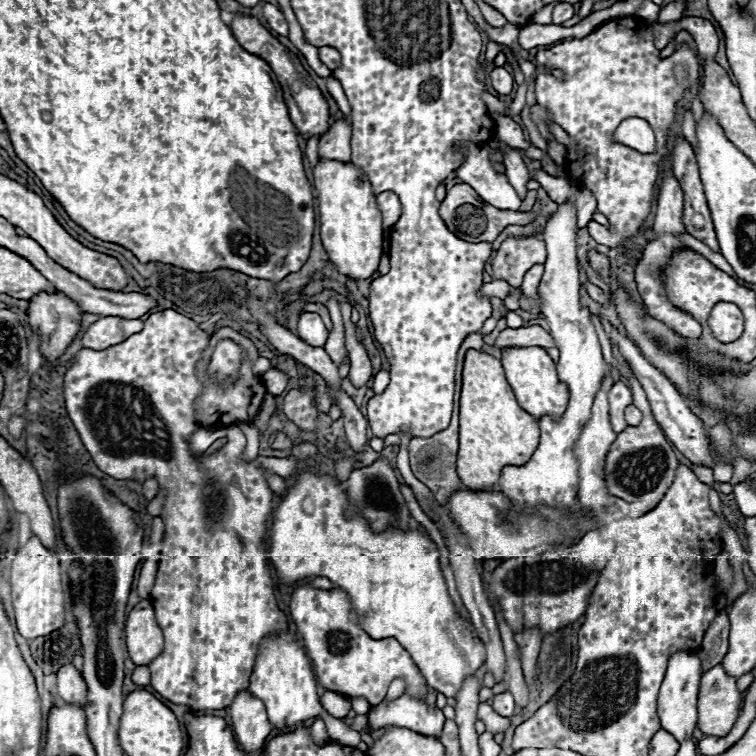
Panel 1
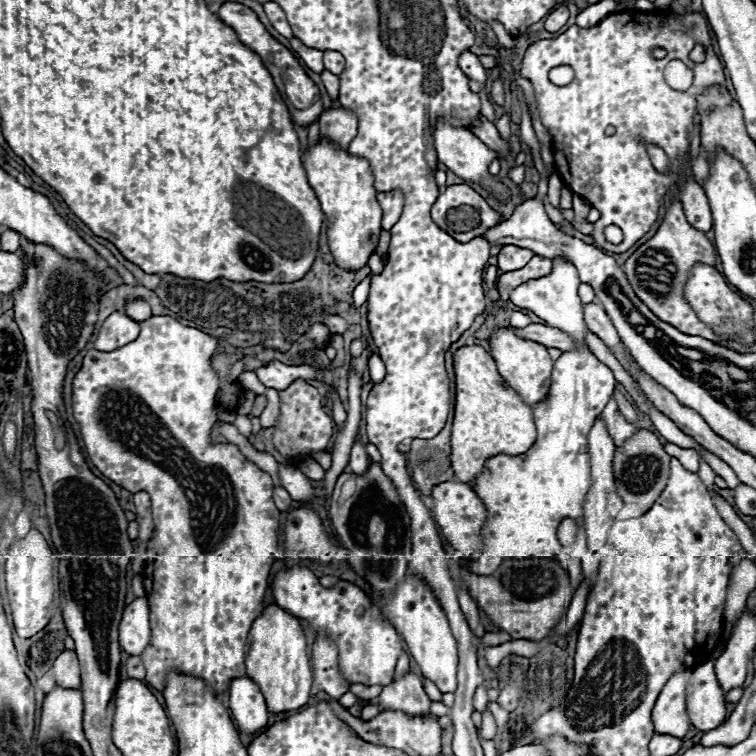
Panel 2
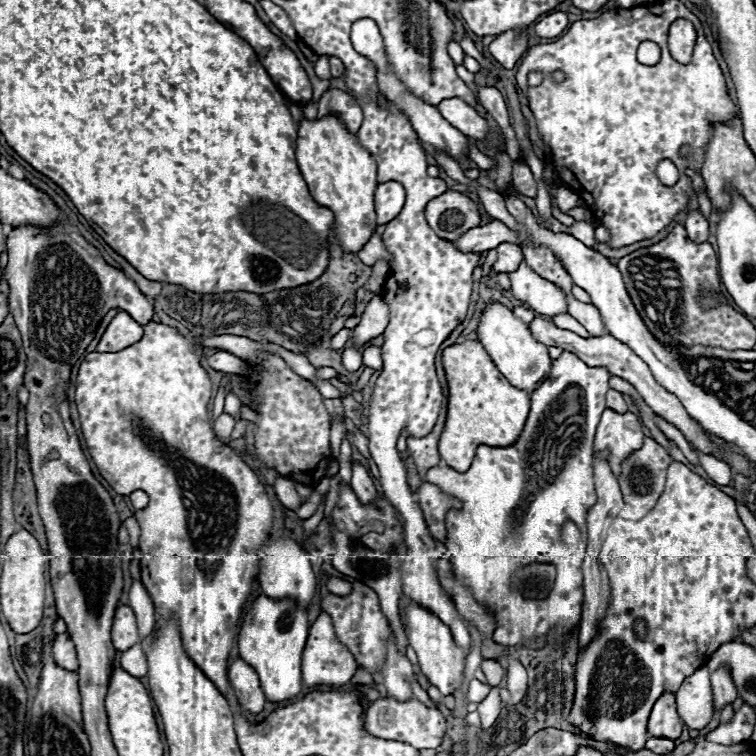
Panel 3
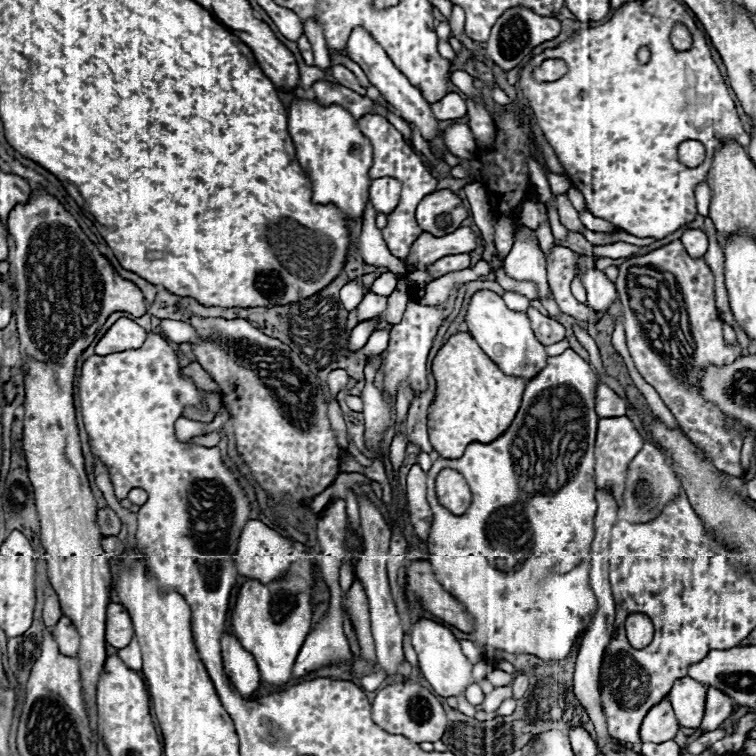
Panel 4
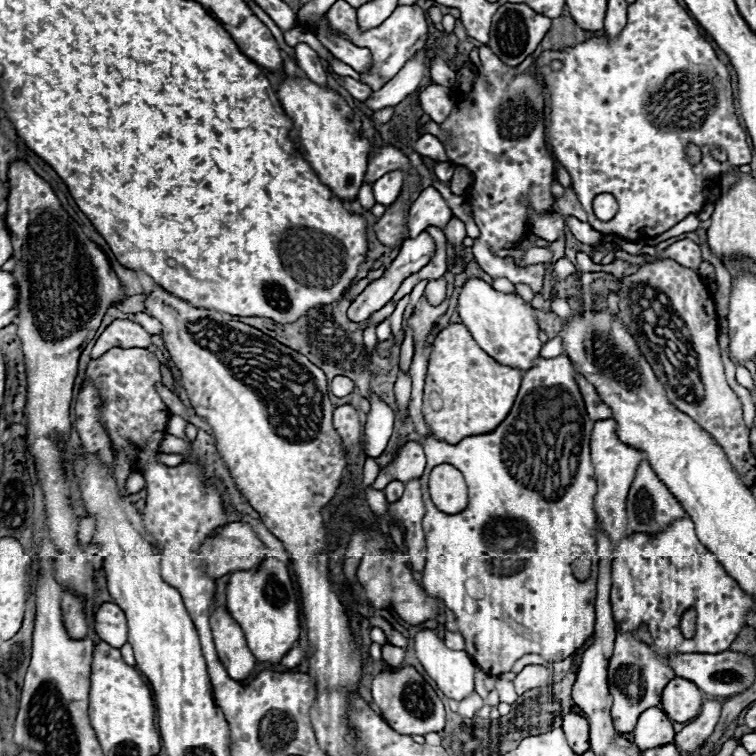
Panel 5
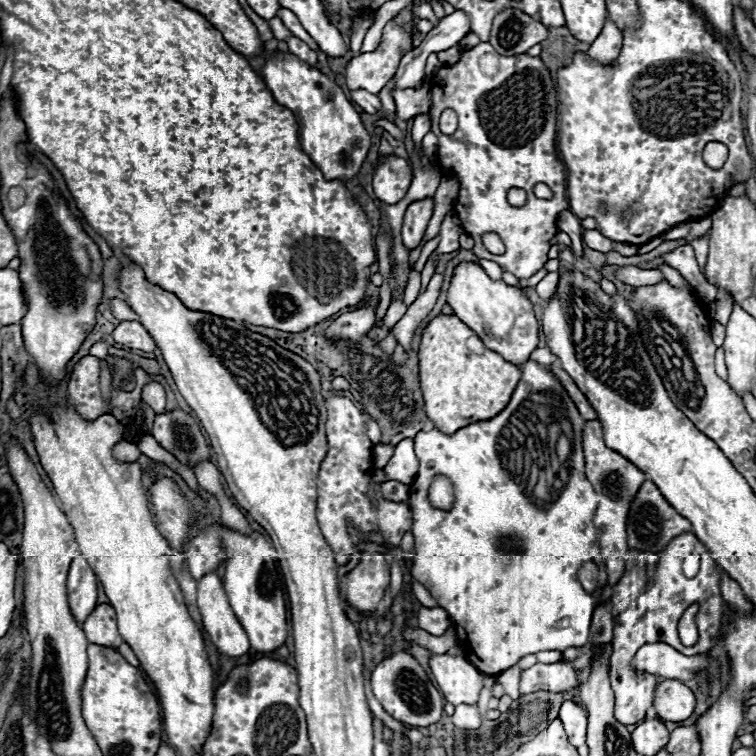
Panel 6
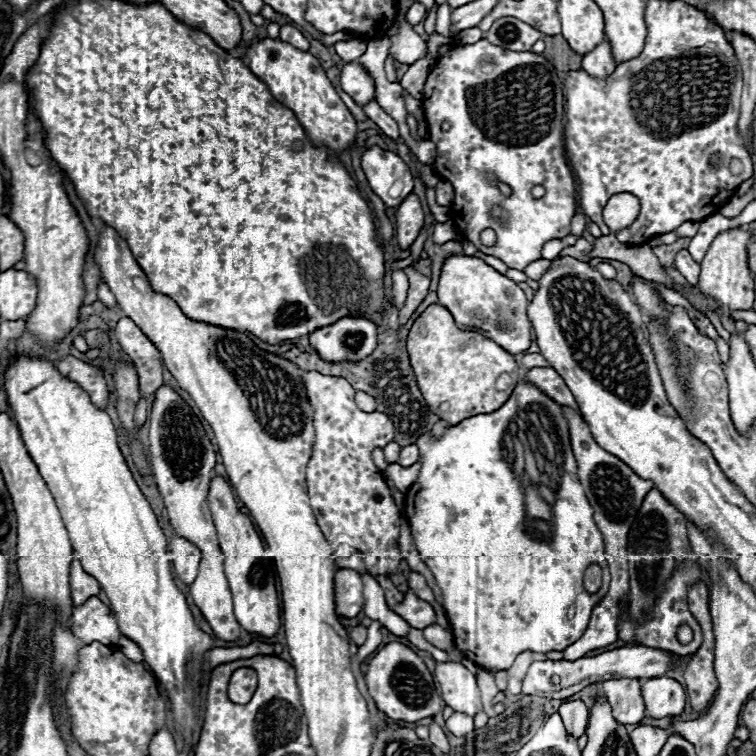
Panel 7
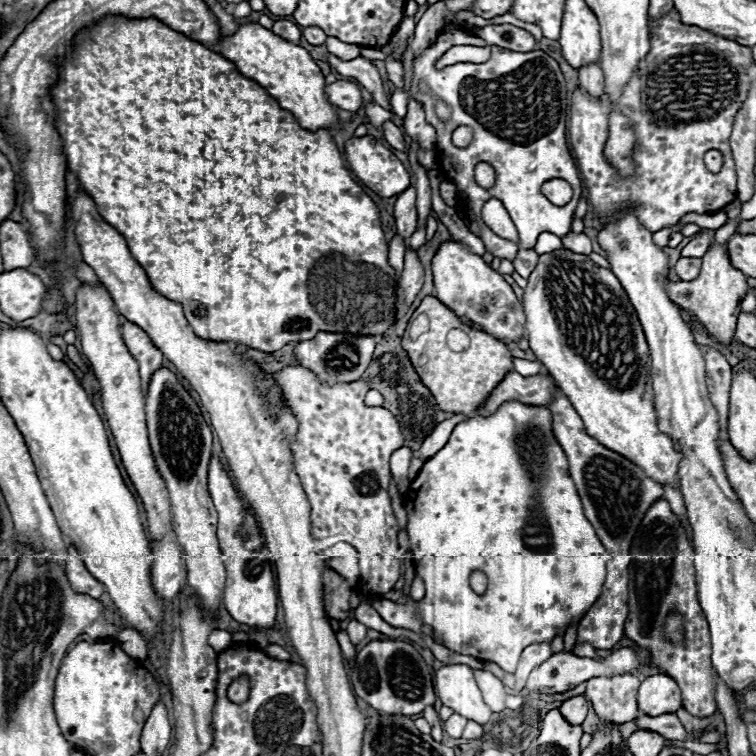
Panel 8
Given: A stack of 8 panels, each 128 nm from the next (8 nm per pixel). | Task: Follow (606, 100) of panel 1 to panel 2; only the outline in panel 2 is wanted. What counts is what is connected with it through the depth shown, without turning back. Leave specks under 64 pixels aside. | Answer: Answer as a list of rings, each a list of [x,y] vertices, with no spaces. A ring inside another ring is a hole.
[[[622,10],[606,16],[596,26],[580,28],[574,24],[558,38],[536,40],[530,44],[530,48],[524,54],[520,76],[528,78],[534,86],[540,120],[552,138],[556,172],[560,174],[562,182],[568,188],[572,188],[572,192],[586,198],[590,206],[600,212],[600,220],[594,224],[592,238],[600,248],[616,254],[626,252],[636,240],[640,240],[652,228],[652,224],[660,216],[658,210],[668,200],[672,188],[676,188],[682,182],[686,170],[686,154],[692,140],[694,118],[698,114],[698,96],[712,86],[720,86],[720,88],[726,86],[724,68],[712,50],[704,16],[700,16],[698,12],[676,14],[676,12],[660,12],[660,10],[646,12],[646,14],[642,10]],[[686,28],[690,28],[688,34],[682,32]],[[696,44],[702,44],[706,52],[706,60],[702,64],[694,64],[688,58],[690,50]],[[652,48],[664,48],[666,58],[654,60],[650,54]],[[670,60],[682,60],[694,72],[694,82],[686,92],[672,90],[664,82],[664,68]],[[556,66],[570,66],[574,70],[574,80],[568,86],[558,88],[548,80],[550,68]],[[648,144],[654,144],[668,154],[668,158],[672,160],[672,174],[662,176],[654,170],[646,152]],[[610,224],[618,226],[624,232],[624,240],[620,244],[612,244],[606,240],[604,228]]]

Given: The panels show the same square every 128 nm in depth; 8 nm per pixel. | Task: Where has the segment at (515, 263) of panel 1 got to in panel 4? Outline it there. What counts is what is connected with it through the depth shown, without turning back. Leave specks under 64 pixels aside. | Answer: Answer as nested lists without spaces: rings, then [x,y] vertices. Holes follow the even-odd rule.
[[[496,218],[495,219],[494,244],[498,254],[506,256],[514,244],[515,219]],[[480,260],[474,268],[466,268],[466,270],[460,270],[460,272],[444,274],[442,278],[436,278],[430,284],[426,284],[426,288],[418,290],[418,302],[420,304],[426,304],[426,306],[440,306],[440,304],[444,304],[448,300],[450,290],[456,284],[464,284],[464,282],[478,280],[480,276],[486,276],[490,272],[492,272],[490,262]]]

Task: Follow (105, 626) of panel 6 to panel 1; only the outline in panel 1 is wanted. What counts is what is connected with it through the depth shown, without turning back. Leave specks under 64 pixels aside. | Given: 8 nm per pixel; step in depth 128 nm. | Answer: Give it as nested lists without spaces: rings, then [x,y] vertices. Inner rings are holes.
[[[150,600],[138,602],[126,618],[126,646],[134,664],[150,664],[164,648]]]

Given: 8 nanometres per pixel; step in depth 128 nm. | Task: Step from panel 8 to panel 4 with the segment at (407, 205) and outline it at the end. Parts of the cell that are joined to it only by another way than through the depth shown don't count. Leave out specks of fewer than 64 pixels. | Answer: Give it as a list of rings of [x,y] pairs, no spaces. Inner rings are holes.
[[[436,190],[436,192],[428,194],[428,196],[424,196],[420,200],[418,208],[416,208],[418,226],[424,232],[432,232],[434,236],[446,236],[448,232],[454,232],[462,224],[462,220],[466,216],[468,216],[468,210],[462,206],[462,200],[450,190]],[[436,224],[440,228],[444,228],[444,230],[440,232],[440,228]]]

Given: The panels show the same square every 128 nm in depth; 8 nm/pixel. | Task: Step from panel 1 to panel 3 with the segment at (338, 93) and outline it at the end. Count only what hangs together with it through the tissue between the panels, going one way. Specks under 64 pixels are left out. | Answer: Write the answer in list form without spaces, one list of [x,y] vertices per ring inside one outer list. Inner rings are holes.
[[[318,56],[316,64],[314,64],[314,70],[316,70],[316,76],[318,76],[318,78],[330,80],[330,64],[328,64],[328,56]]]

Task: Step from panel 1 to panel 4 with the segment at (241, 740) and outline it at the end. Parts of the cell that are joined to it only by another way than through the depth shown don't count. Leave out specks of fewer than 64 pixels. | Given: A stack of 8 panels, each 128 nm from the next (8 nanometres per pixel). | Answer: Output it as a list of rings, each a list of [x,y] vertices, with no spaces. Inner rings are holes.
[[[224,632],[220,638],[222,646],[222,658],[224,658],[224,670],[232,684],[238,688],[238,692],[244,698],[256,696],[260,688],[260,672],[256,666],[256,660],[250,652],[242,648],[238,638],[234,634]]]

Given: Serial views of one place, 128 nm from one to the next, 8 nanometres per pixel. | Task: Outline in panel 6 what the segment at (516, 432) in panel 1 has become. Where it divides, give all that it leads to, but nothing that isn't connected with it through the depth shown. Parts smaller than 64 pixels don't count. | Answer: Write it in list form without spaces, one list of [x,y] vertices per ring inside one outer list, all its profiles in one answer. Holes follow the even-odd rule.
[[[440,314],[426,324],[420,338],[418,368],[426,414],[436,428],[448,434],[464,428],[464,424],[488,420],[504,410],[520,380],[520,368],[504,360],[498,352],[484,348],[482,354],[474,354],[466,346],[470,336],[474,332],[456,316]]]

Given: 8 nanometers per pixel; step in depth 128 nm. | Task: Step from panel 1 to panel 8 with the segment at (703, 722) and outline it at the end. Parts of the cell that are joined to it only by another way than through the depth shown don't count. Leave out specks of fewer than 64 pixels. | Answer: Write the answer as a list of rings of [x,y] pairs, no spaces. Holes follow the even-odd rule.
[[[656,674],[642,680],[638,688],[640,712],[648,712],[648,716],[660,716],[660,714],[672,714],[678,708],[682,708],[680,688],[670,676]]]

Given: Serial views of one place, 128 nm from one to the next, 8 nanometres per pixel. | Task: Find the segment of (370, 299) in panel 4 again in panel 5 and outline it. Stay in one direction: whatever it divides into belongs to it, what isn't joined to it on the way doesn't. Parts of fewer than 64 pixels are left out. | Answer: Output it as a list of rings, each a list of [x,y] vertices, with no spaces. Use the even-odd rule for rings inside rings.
[[[418,272],[416,274],[412,274],[412,276],[408,276],[404,282],[402,282],[402,286],[400,286],[400,290],[394,294],[394,300],[398,302],[402,296],[406,296],[406,294],[410,294],[412,292],[412,288],[416,286],[416,282],[418,282]]]

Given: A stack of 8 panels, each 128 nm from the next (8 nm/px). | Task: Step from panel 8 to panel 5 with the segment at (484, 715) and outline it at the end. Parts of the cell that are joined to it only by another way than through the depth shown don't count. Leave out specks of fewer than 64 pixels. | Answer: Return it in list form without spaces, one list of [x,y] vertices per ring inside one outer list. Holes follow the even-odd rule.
[[[420,630],[416,634],[416,656],[448,698],[460,702],[474,692],[476,664],[464,650],[450,650],[434,632]]]

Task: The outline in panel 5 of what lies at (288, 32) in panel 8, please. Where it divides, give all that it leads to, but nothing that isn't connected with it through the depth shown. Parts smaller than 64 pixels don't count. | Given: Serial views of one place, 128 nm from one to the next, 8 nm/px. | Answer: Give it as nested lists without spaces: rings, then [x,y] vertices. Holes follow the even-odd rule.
[[[298,44],[294,46],[296,52],[296,64],[298,68],[316,84],[326,86],[326,70],[320,62],[320,56],[308,46],[308,44]]]

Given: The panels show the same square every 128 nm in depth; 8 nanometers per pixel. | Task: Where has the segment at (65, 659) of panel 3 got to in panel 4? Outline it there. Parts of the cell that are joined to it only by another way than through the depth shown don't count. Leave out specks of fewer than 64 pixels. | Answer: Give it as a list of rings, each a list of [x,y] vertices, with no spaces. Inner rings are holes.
[[[62,616],[54,626],[54,638],[58,642],[60,652],[64,652],[64,656],[74,656],[78,652],[80,634],[68,616]]]

